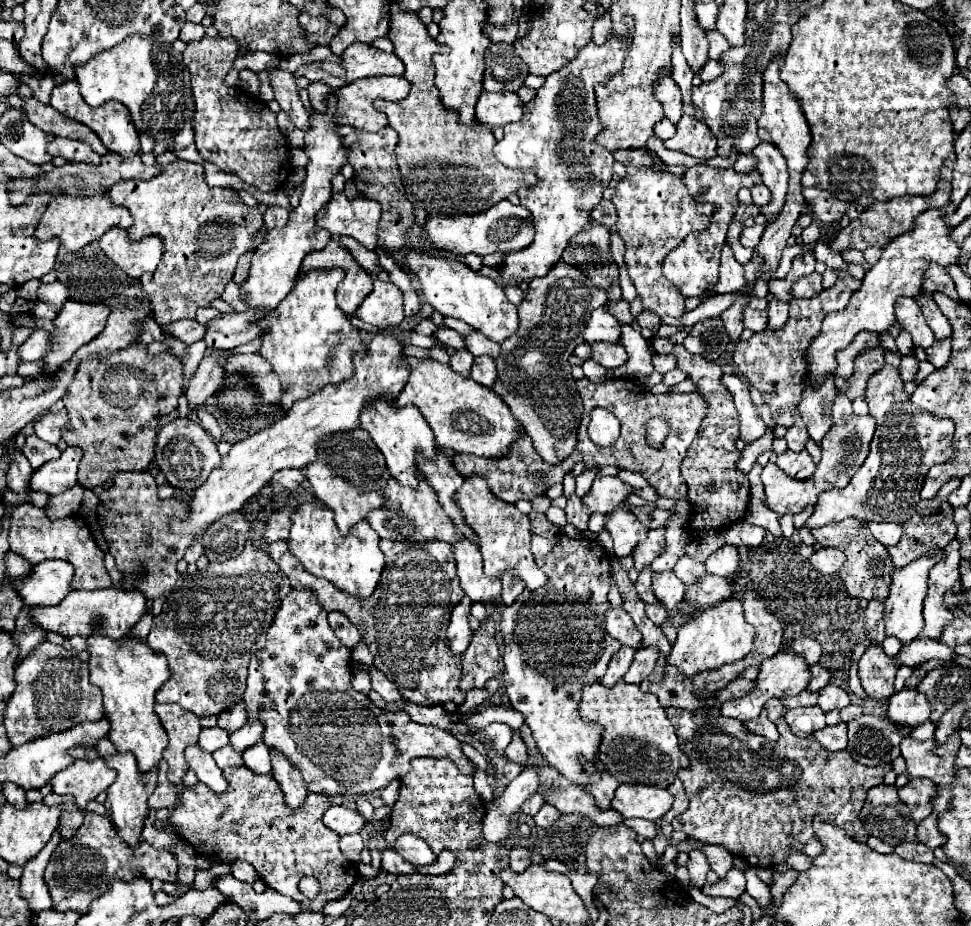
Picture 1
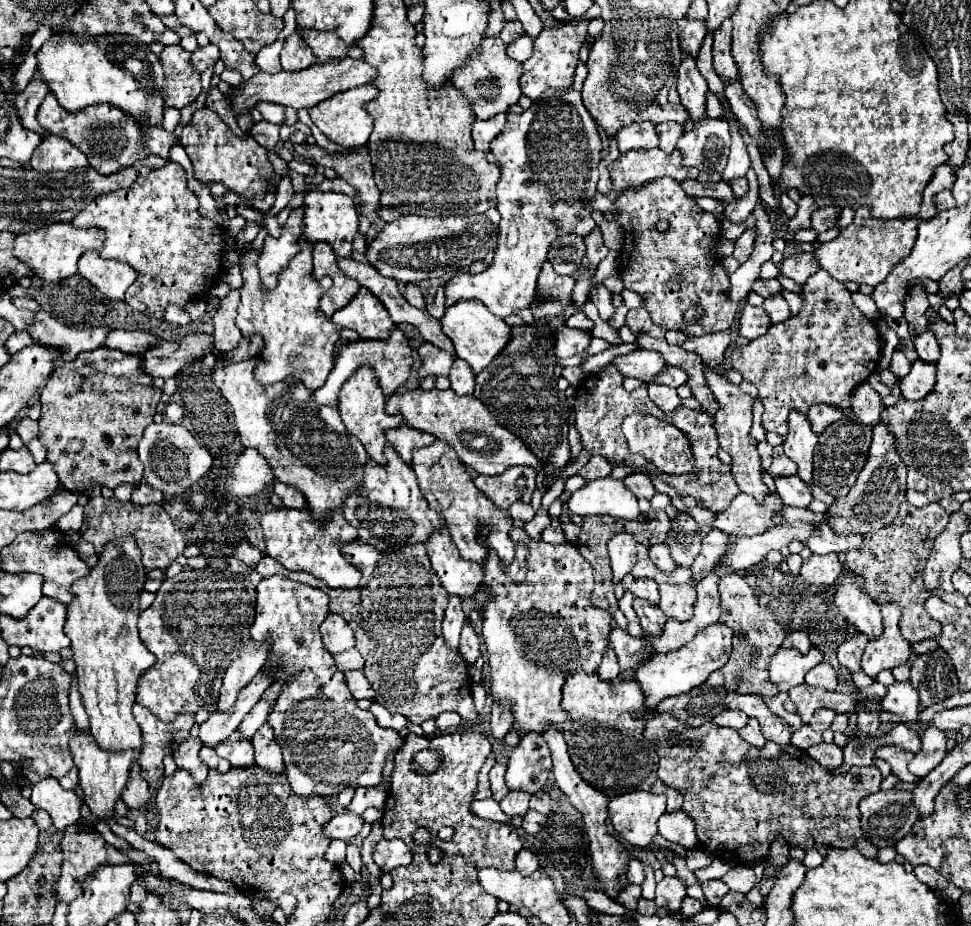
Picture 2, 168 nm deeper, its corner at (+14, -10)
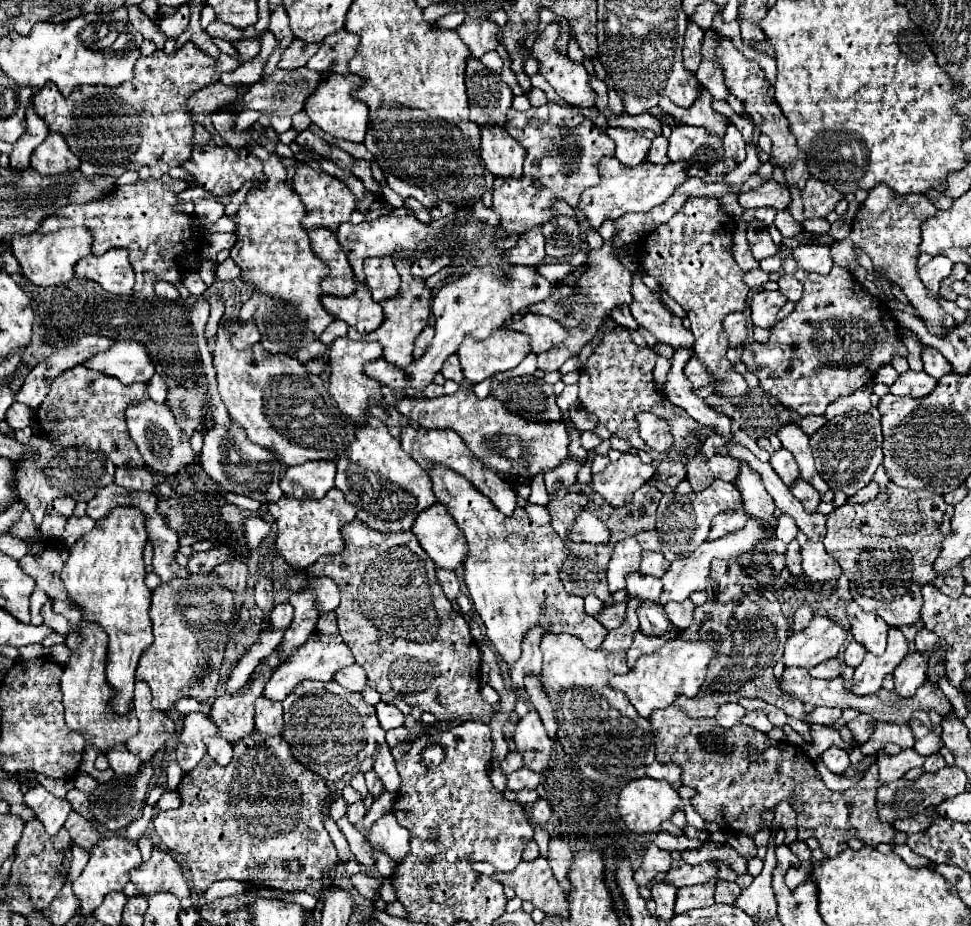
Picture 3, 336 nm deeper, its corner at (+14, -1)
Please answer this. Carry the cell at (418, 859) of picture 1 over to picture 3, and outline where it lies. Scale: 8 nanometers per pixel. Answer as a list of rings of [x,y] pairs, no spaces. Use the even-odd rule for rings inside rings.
[[[386,813],[370,825],[368,841],[374,849],[390,855],[394,861],[402,861],[410,851],[410,835],[400,827],[394,813]]]

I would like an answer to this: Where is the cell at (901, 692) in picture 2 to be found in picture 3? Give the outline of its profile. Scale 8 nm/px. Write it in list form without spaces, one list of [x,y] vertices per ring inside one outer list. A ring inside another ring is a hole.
[[[914,651],[904,657],[904,661],[894,671],[894,683],[896,693],[902,697],[912,697],[916,689],[926,681],[928,677],[928,657]]]

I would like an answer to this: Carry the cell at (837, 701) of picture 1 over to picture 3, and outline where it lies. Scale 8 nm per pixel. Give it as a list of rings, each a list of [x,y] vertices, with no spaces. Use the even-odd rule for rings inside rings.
[[[816,707],[812,713],[810,713],[810,721],[812,723],[818,723],[818,725],[834,725],[838,719],[842,717],[842,711],[840,709],[822,709],[822,707]]]

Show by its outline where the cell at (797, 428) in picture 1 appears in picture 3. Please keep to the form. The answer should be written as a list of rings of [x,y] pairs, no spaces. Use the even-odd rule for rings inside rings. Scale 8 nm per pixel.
[[[786,449],[774,451],[772,457],[770,457],[770,465],[772,465],[772,469],[778,473],[778,477],[784,481],[784,485],[788,485],[788,487],[800,477],[798,465],[796,465],[792,453],[786,451]]]

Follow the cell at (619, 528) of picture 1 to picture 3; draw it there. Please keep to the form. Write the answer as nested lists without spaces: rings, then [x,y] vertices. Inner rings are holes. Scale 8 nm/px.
[[[626,537],[624,541],[616,543],[606,571],[610,593],[626,589],[626,575],[636,573],[640,569],[640,559],[642,559],[642,547],[638,545],[636,537]]]

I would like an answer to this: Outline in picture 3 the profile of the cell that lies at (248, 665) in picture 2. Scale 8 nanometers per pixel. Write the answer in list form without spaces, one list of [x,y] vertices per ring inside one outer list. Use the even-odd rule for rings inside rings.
[[[280,603],[272,611],[272,629],[282,629],[290,625],[290,617],[294,617],[294,607],[290,603]]]

